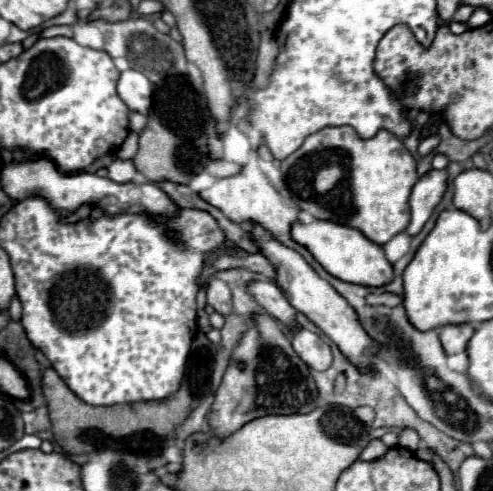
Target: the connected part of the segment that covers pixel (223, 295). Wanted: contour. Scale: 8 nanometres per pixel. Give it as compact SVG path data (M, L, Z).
M212 278L208 282L208 290L206 290L206 298L208 298L208 304L220 312L222 316L228 316L232 312L232 296L230 296L230 288L224 280L218 280L218 278Z

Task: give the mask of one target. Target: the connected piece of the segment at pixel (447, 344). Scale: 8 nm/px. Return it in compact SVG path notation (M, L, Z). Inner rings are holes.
M446 324L440 328L440 342L446 354L458 354L466 350L468 340L474 334L472 324Z

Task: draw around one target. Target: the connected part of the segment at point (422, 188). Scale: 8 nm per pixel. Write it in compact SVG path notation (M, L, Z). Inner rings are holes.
M430 170L414 184L410 194L410 224L404 234L416 236L422 230L446 190L446 178L446 170Z

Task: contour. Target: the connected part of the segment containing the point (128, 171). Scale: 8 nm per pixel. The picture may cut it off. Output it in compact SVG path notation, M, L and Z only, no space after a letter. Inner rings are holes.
M116 158L110 166L108 166L108 178L118 182L118 184L126 184L132 182L132 178L136 176L136 168L132 164L132 160L120 160Z

